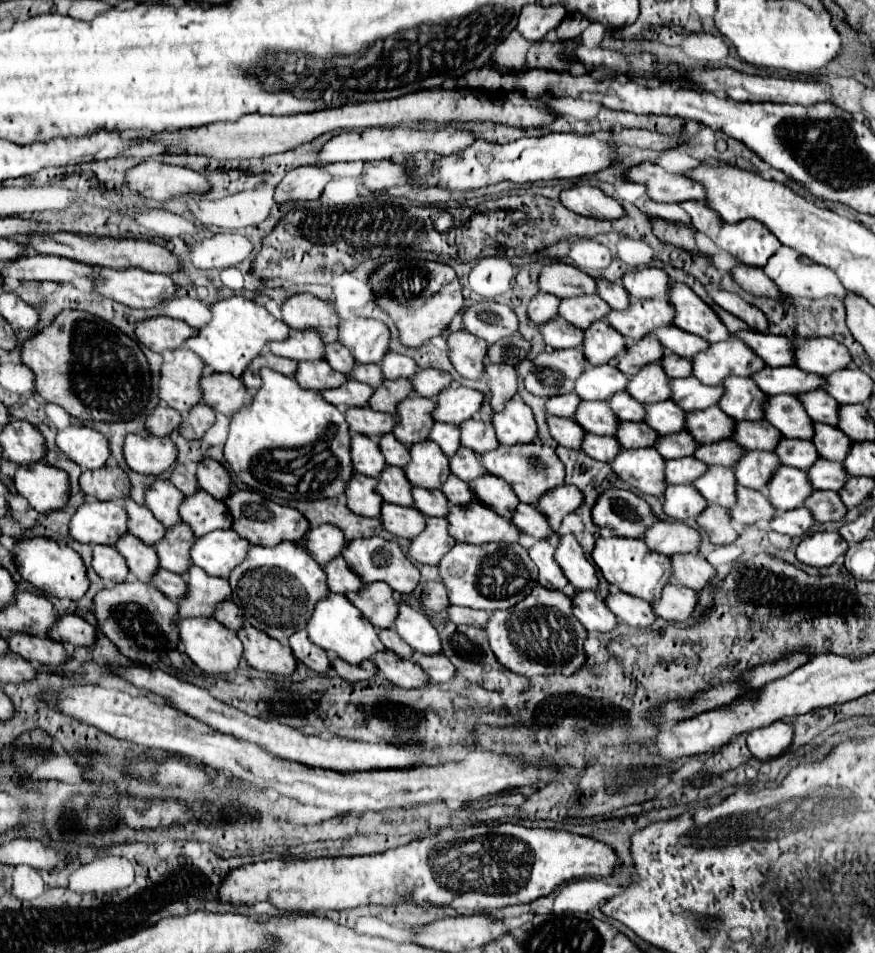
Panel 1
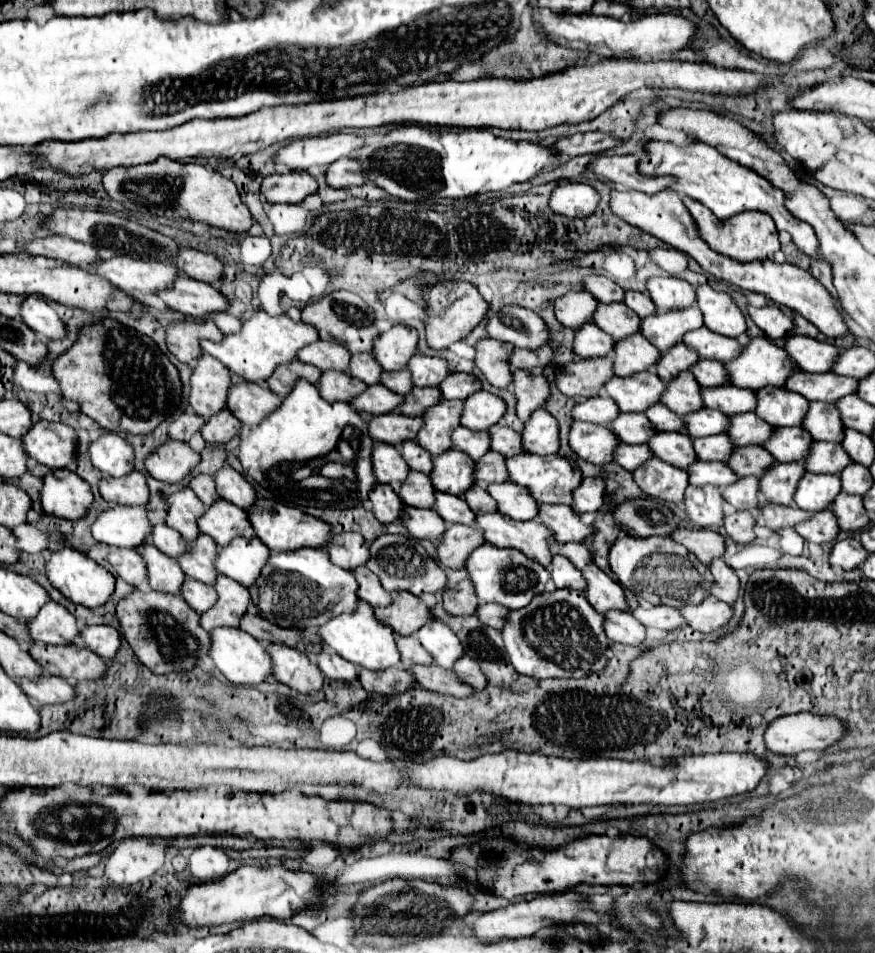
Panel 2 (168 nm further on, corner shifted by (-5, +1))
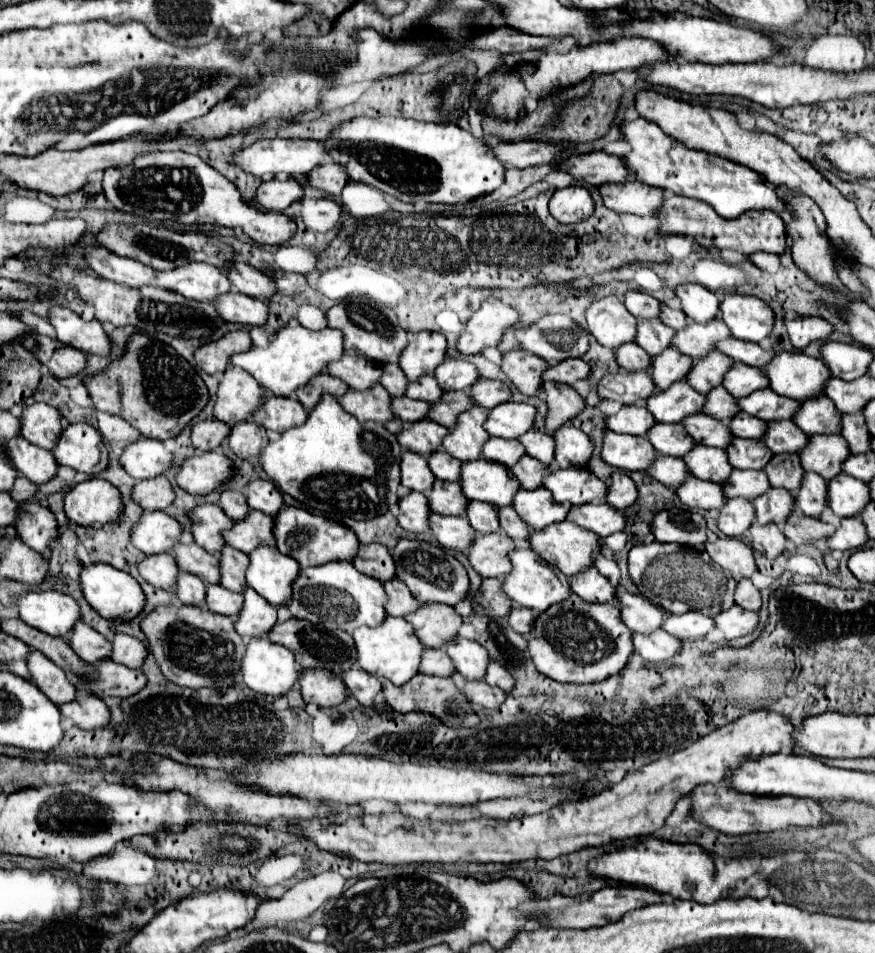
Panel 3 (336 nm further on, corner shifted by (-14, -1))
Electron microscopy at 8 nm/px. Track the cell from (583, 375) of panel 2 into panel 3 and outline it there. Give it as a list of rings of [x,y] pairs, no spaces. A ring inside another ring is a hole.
[[[620,370],[616,374],[606,374],[596,386],[598,396],[606,400],[616,400],[620,404],[636,404],[642,406],[648,396],[654,394],[652,378],[646,370],[628,372]]]

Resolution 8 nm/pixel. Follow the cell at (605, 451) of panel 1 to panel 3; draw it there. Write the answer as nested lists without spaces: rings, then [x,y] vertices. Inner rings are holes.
[[[656,456],[654,462],[648,466],[648,474],[652,478],[656,478],[658,482],[662,482],[664,486],[676,486],[680,484],[680,480],[684,480],[688,472],[688,468],[684,468],[684,462],[680,458],[674,456]]]

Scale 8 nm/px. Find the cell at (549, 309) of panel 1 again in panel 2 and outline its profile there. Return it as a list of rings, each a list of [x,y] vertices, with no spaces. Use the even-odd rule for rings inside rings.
[[[569,292],[563,298],[555,300],[555,316],[563,326],[577,330],[579,326],[591,322],[595,314],[595,306],[599,306],[599,302],[591,298],[591,294]]]

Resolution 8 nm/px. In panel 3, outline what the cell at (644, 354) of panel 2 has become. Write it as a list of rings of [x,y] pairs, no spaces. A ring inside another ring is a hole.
[[[666,348],[662,350],[662,354],[650,360],[648,372],[656,390],[664,390],[668,388],[668,384],[682,380],[690,366],[692,366],[692,358],[676,352],[676,348]]]

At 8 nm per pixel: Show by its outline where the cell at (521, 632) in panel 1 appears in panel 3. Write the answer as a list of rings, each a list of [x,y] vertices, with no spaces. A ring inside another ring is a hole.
[[[576,594],[542,612],[530,634],[528,652],[536,670],[556,682],[598,682],[624,668],[632,648],[632,630],[620,620],[614,604],[592,604]]]

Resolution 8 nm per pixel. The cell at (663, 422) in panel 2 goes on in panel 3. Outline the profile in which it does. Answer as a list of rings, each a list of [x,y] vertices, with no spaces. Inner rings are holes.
[[[698,412],[694,416],[686,416],[682,420],[688,436],[696,442],[696,444],[704,444],[704,446],[716,446],[716,448],[726,448],[728,440],[732,438],[732,434],[728,432],[728,426],[720,420],[708,418],[706,414]]]

